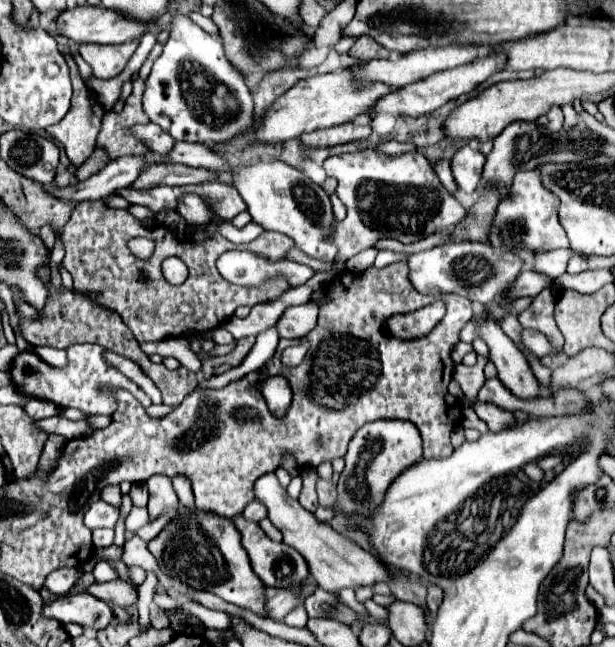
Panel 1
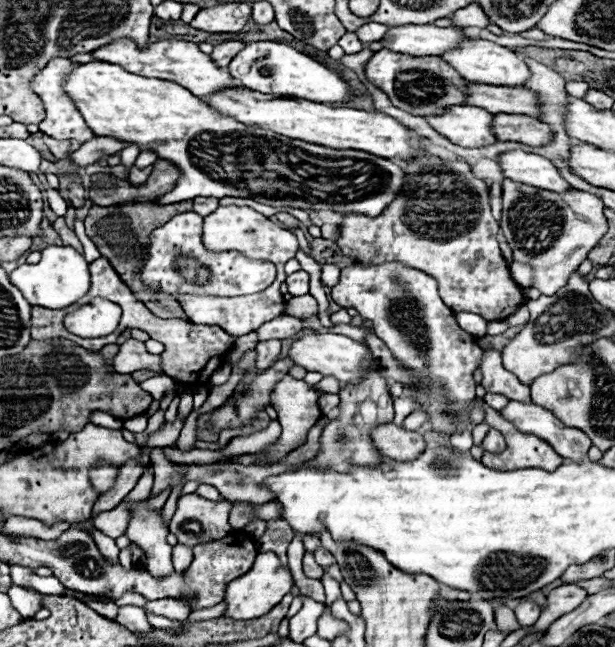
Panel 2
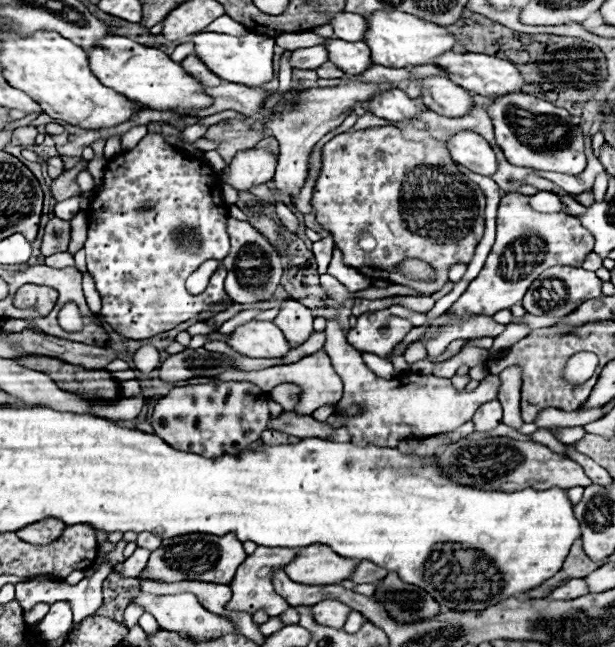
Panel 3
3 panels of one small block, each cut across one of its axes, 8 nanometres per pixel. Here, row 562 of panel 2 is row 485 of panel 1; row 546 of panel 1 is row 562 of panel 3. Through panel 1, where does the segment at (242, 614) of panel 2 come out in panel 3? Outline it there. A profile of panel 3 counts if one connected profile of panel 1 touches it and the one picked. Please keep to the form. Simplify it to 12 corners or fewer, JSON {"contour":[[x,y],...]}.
{"contour":[[326,546],[300,550],[286,574],[328,586],[352,578],[360,560]]}

